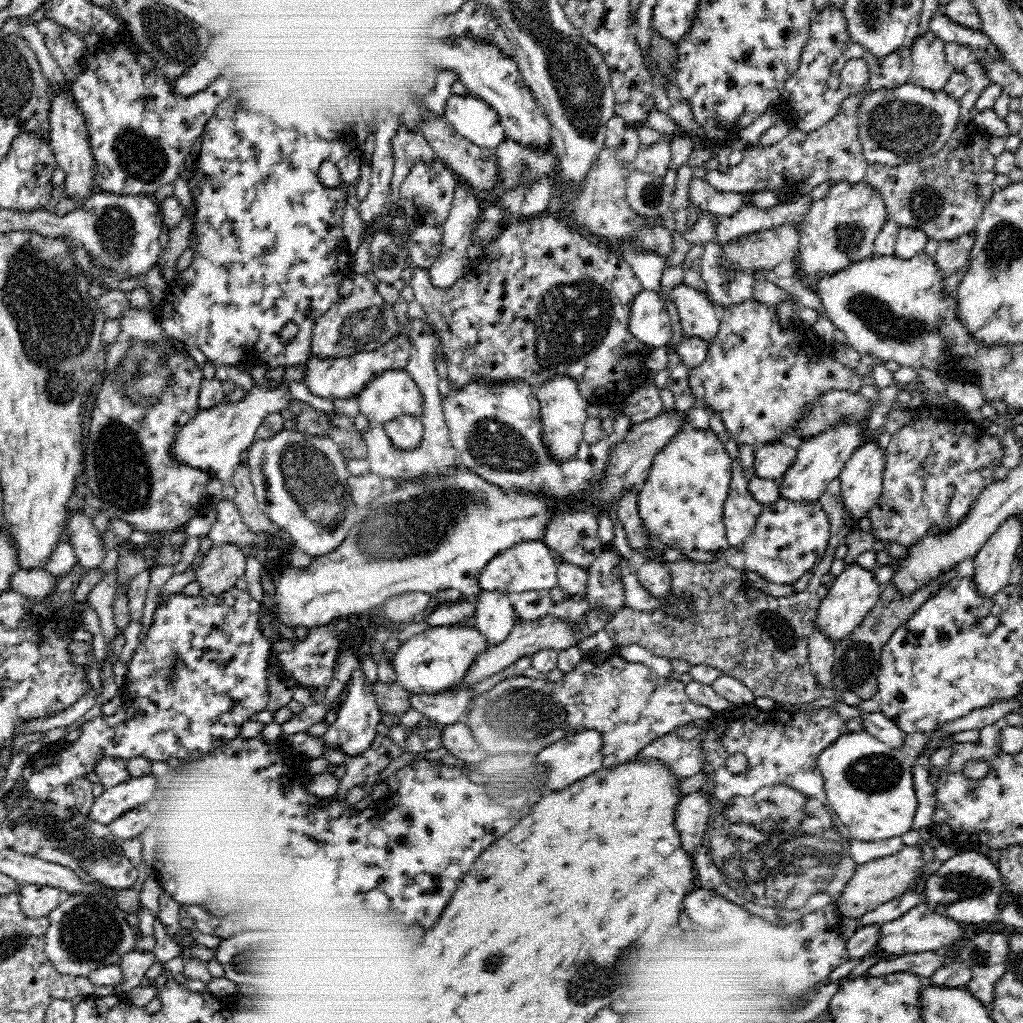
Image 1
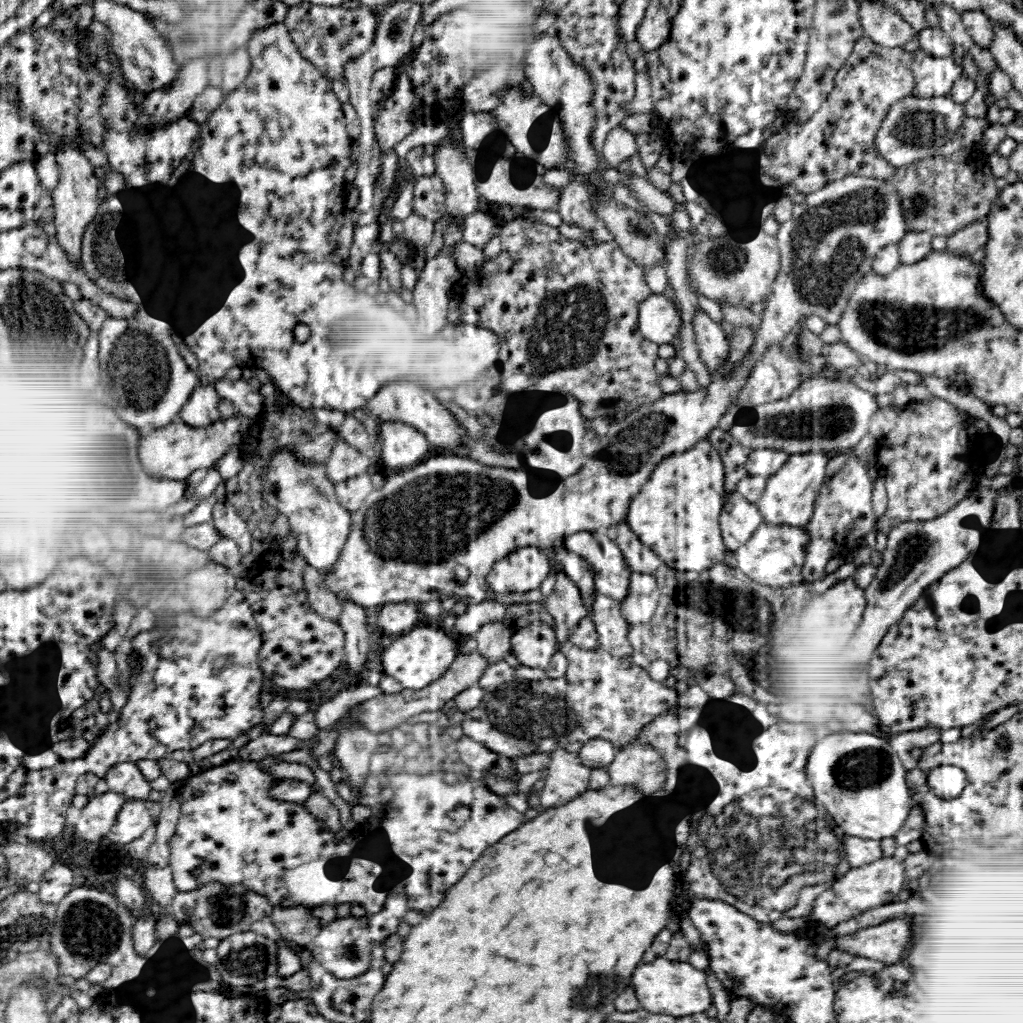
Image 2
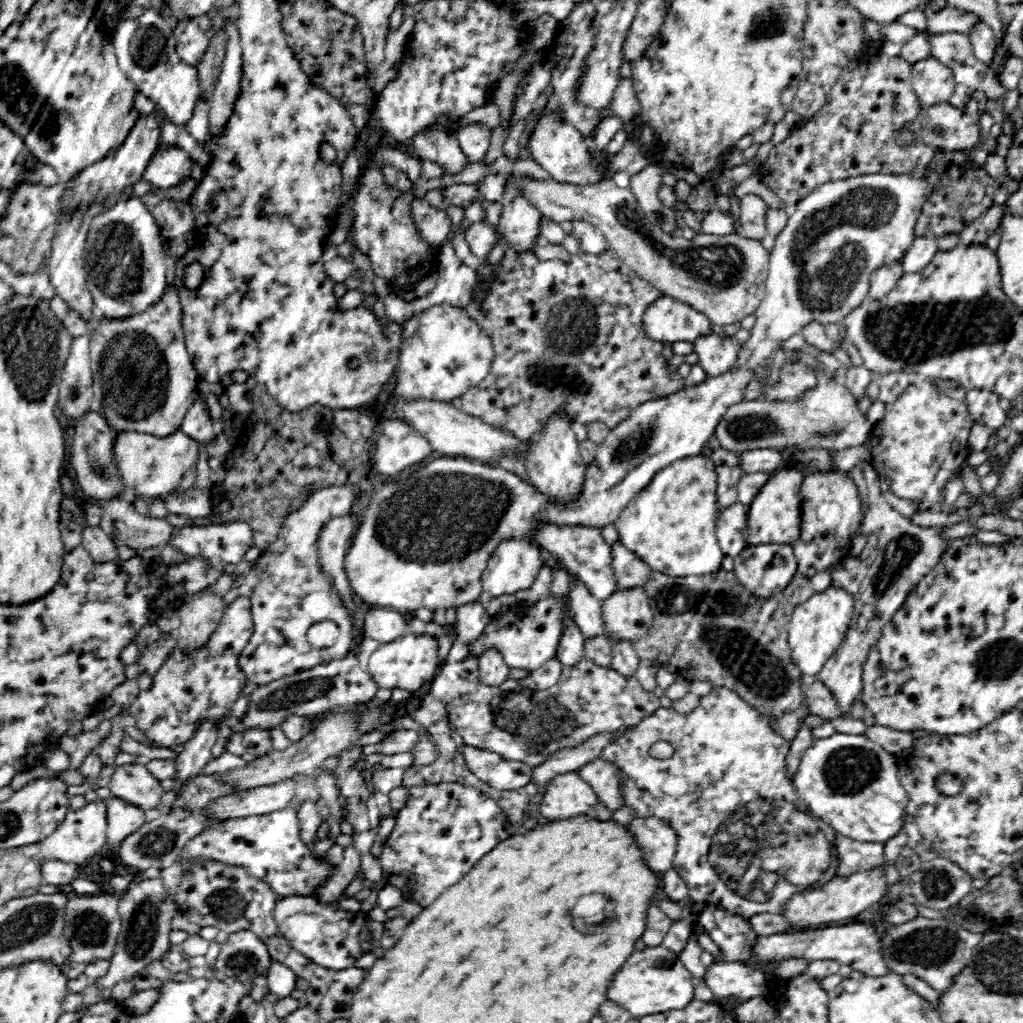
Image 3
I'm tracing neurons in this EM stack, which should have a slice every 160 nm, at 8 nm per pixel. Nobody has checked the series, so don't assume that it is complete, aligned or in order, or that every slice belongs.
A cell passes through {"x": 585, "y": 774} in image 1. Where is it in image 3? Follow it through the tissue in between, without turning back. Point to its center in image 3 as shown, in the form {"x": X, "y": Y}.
{"x": 567, "y": 796}

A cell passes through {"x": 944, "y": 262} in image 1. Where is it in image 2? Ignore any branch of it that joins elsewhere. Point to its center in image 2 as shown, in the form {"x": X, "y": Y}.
{"x": 973, "y": 237}

